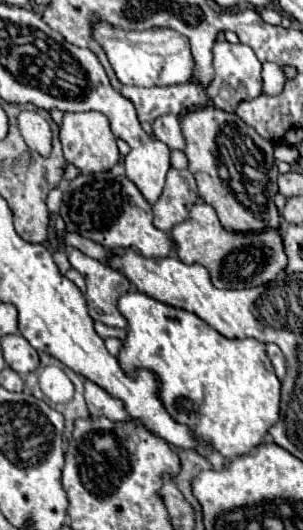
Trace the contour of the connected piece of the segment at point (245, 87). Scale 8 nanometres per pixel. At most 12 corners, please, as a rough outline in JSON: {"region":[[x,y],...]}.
{"region":[[216,40],[212,104],[234,112],[262,94],[262,62],[244,44]]}

